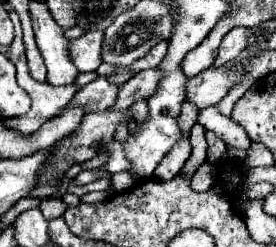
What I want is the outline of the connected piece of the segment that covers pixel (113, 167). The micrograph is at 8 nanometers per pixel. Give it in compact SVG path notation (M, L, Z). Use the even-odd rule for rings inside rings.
M114 141L114 143L110 143L110 145L106 145L106 147L102 147L100 151L110 151L110 159L108 159L108 163L102 167L102 169L106 169L108 173L118 173L118 171L126 171L126 169L132 169L132 163L128 161L128 157L126 157L126 153L124 153L123 144Z

